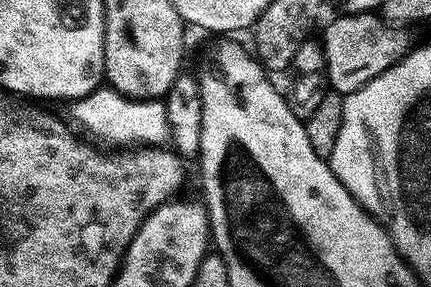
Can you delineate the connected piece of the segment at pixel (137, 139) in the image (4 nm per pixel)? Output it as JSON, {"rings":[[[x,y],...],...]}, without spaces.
{"rings":[[[101,87],[71,102],[70,109],[73,119],[89,133],[87,136],[104,147],[160,147],[169,140],[167,107],[163,100],[136,101],[133,97],[123,97],[114,88]]]}

